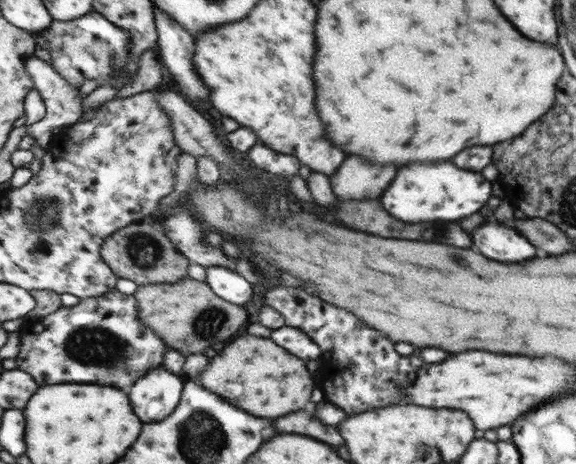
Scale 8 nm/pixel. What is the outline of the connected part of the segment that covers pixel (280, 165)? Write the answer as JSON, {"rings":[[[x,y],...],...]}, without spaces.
{"rings":[[[261,142],[251,148],[248,158],[257,168],[285,178],[297,174],[297,169],[300,166],[300,162],[294,156],[278,153]]]}

